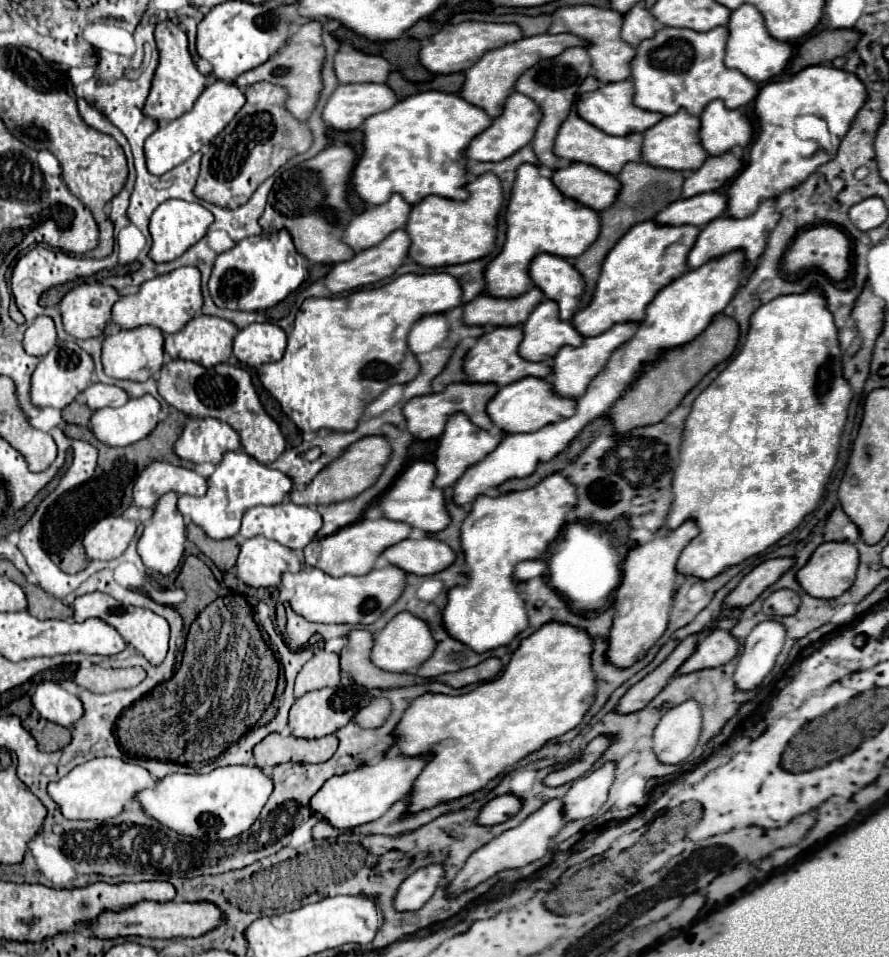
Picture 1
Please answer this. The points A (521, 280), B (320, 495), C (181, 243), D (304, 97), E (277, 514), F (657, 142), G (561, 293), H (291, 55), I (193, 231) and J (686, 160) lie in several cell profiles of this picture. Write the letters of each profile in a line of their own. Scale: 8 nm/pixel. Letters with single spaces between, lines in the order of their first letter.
A
B
C I
D H
E
F J
G

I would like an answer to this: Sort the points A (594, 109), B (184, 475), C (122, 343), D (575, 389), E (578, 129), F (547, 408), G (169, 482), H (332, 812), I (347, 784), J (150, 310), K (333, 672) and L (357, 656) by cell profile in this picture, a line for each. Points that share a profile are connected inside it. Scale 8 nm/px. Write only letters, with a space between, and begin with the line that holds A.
A
B G
C
D
E
F
H I
J
K
L

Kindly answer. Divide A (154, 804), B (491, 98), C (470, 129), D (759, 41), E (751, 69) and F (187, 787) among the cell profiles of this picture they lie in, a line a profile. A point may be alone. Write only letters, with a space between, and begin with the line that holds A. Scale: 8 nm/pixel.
A F
B
C
D E

